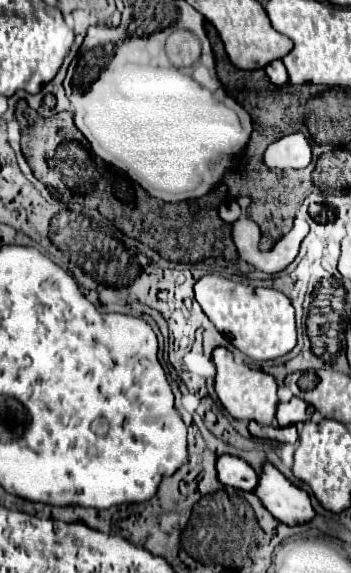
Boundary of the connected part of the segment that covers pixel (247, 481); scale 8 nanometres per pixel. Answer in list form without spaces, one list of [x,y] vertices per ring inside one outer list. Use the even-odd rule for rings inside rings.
[[[220,455],[216,459],[216,471],[220,483],[242,491],[252,491],[258,483],[258,473],[244,459],[234,455]]]

